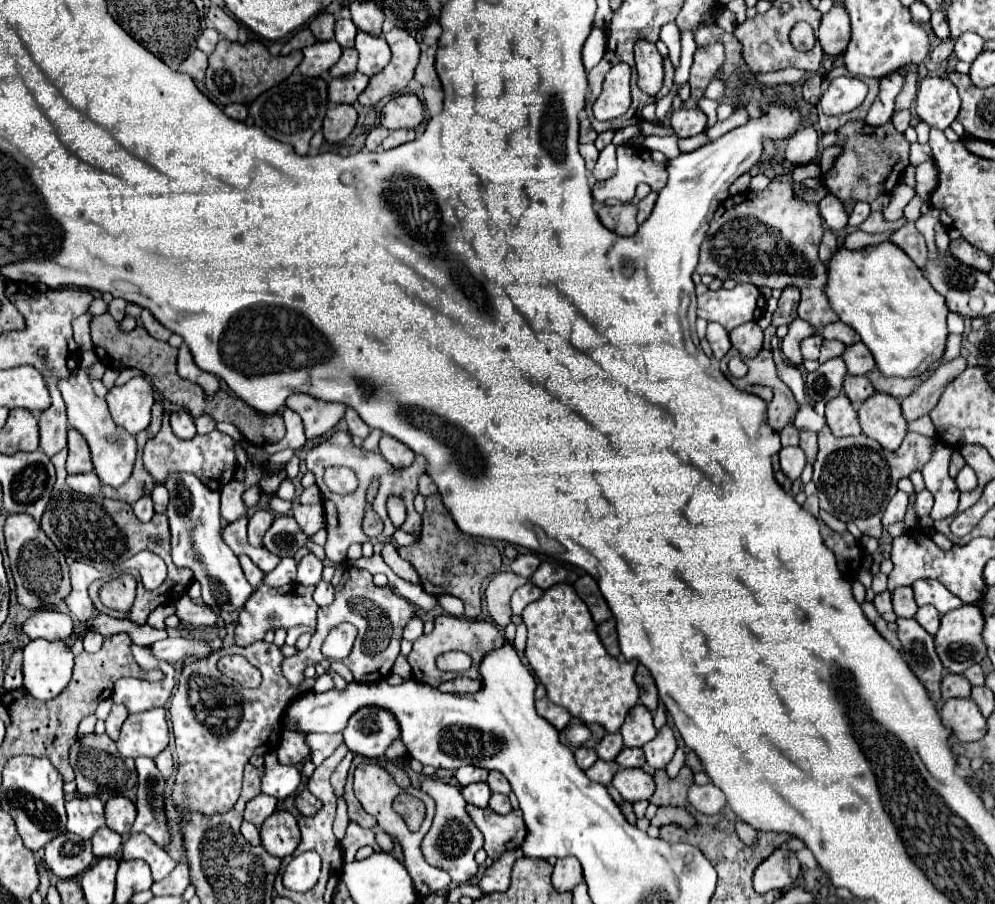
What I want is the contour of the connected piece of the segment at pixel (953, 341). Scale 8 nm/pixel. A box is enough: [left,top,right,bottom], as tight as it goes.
[943,333,962,361]

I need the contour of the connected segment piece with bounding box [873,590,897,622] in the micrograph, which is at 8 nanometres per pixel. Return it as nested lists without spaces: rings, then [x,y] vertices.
[[[889,590],[877,594],[873,602],[875,602],[879,614],[881,614],[887,622],[895,622],[895,620],[897,620],[897,616],[895,616],[895,612],[893,612],[893,606],[891,606],[891,592],[889,592]]]

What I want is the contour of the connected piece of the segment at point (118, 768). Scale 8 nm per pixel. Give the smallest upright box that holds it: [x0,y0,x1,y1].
[69,734,137,800]

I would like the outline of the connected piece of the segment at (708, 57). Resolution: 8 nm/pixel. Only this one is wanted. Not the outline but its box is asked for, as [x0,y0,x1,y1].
[683,42,725,108]

